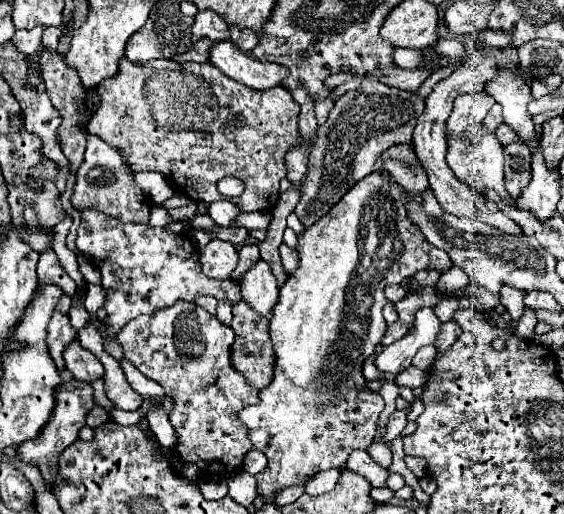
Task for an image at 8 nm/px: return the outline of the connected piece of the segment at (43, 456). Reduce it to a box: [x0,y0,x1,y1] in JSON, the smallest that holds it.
[16,379,94,489]

